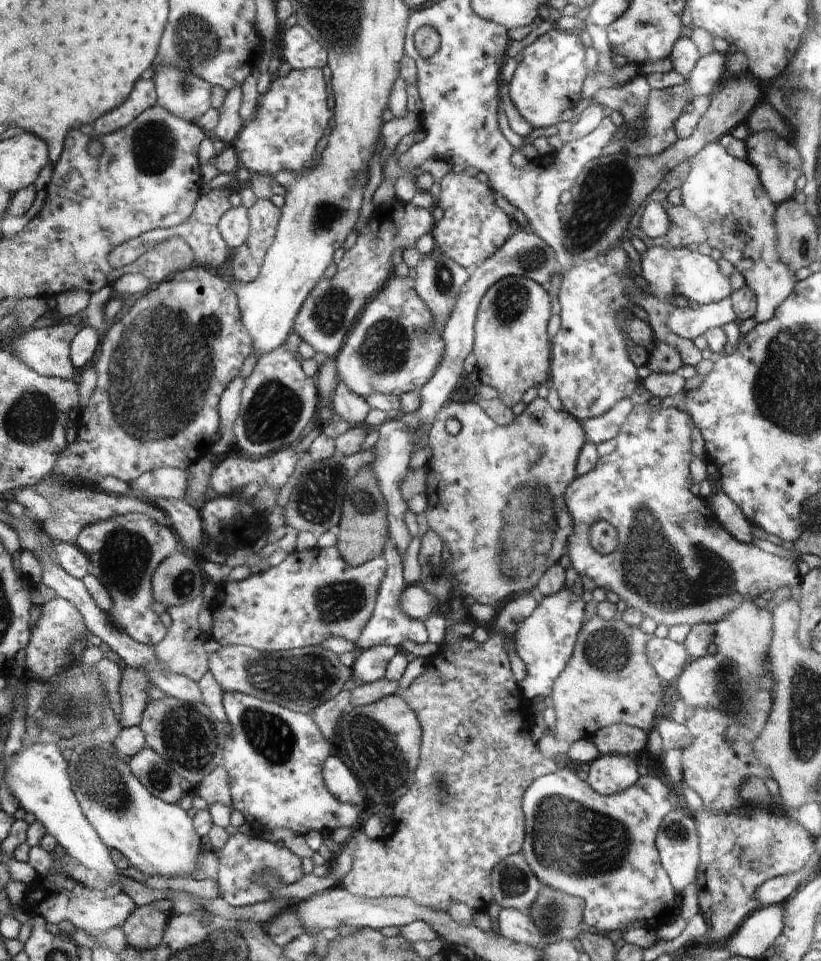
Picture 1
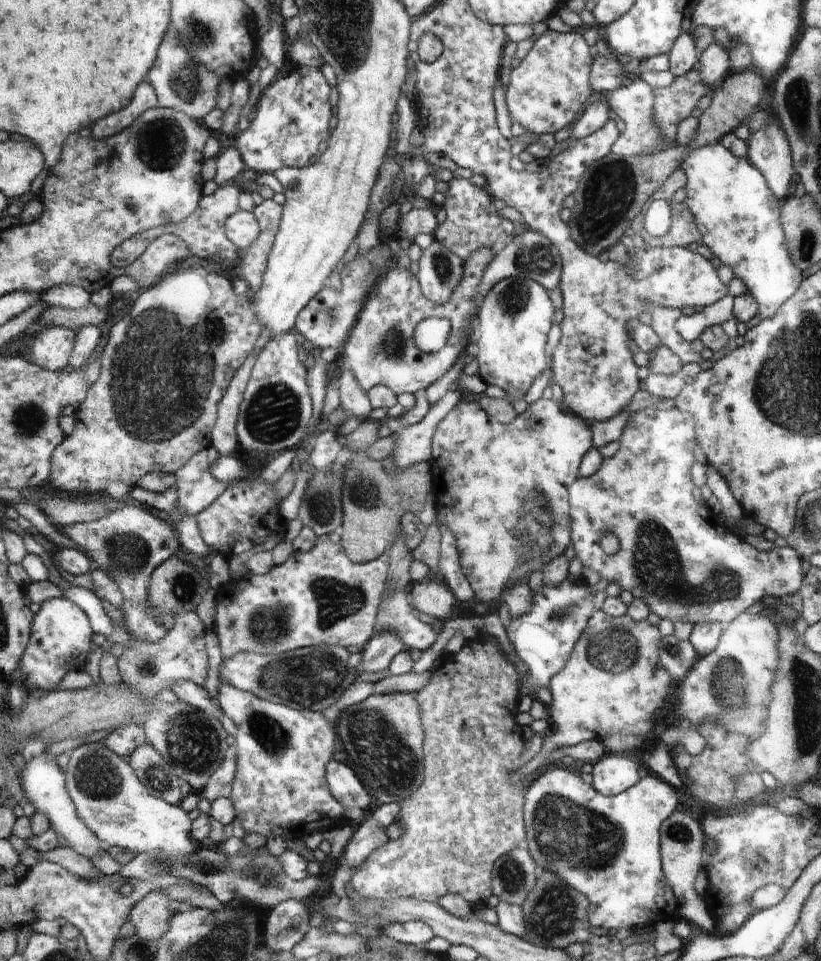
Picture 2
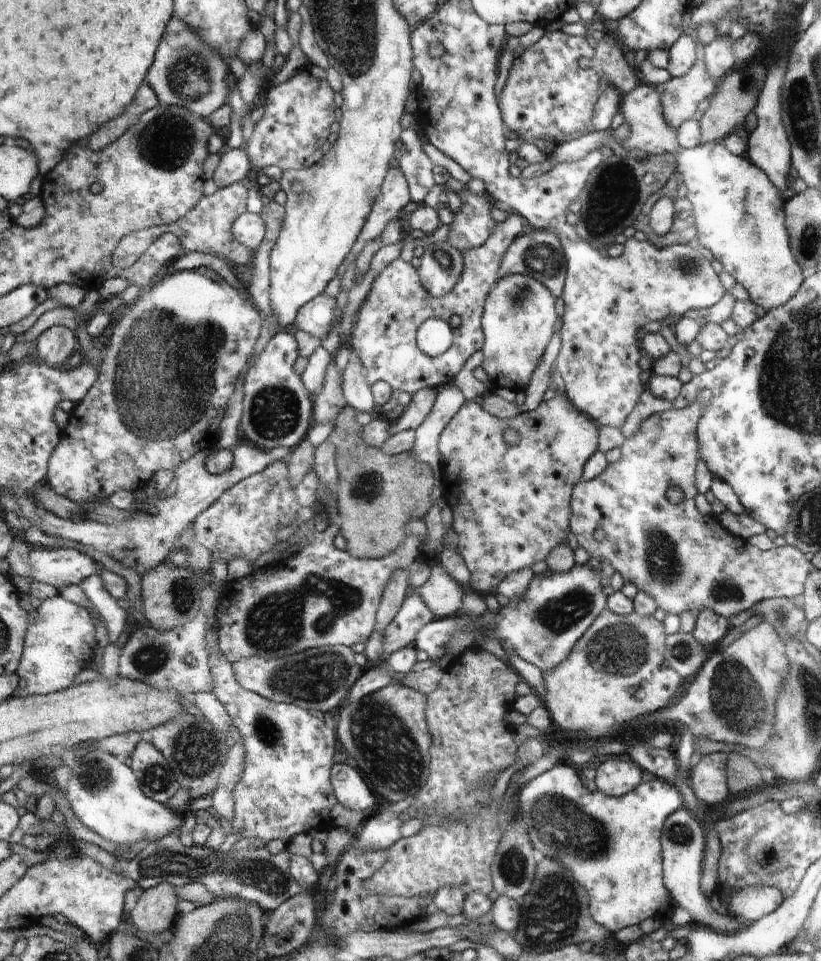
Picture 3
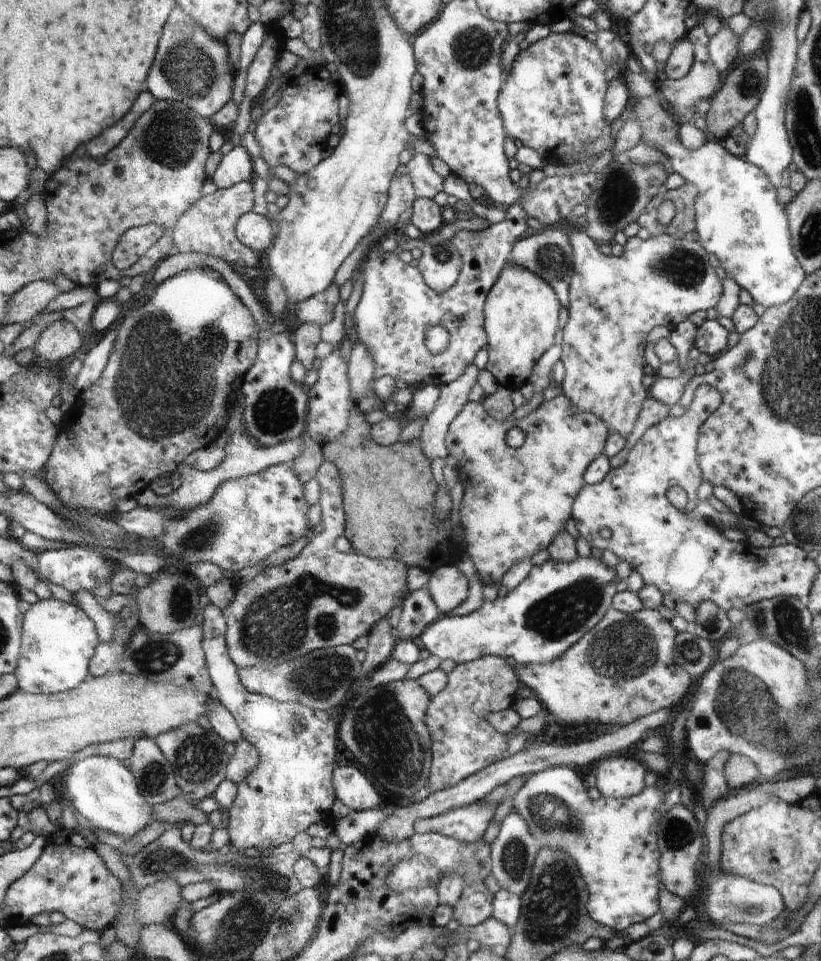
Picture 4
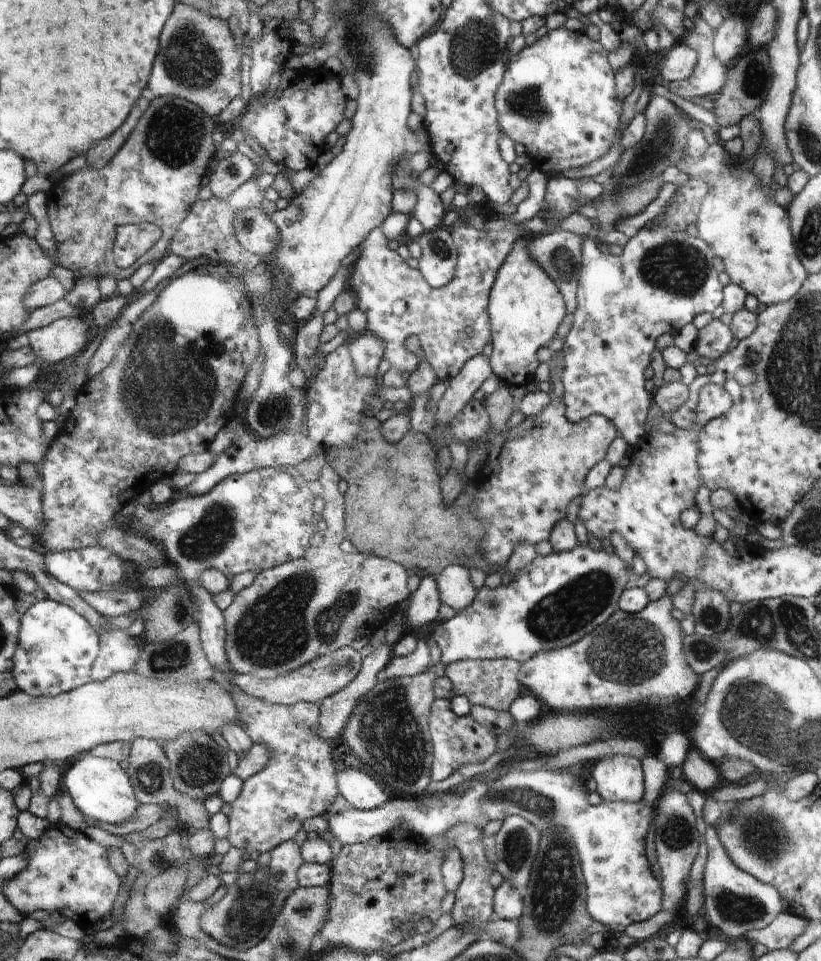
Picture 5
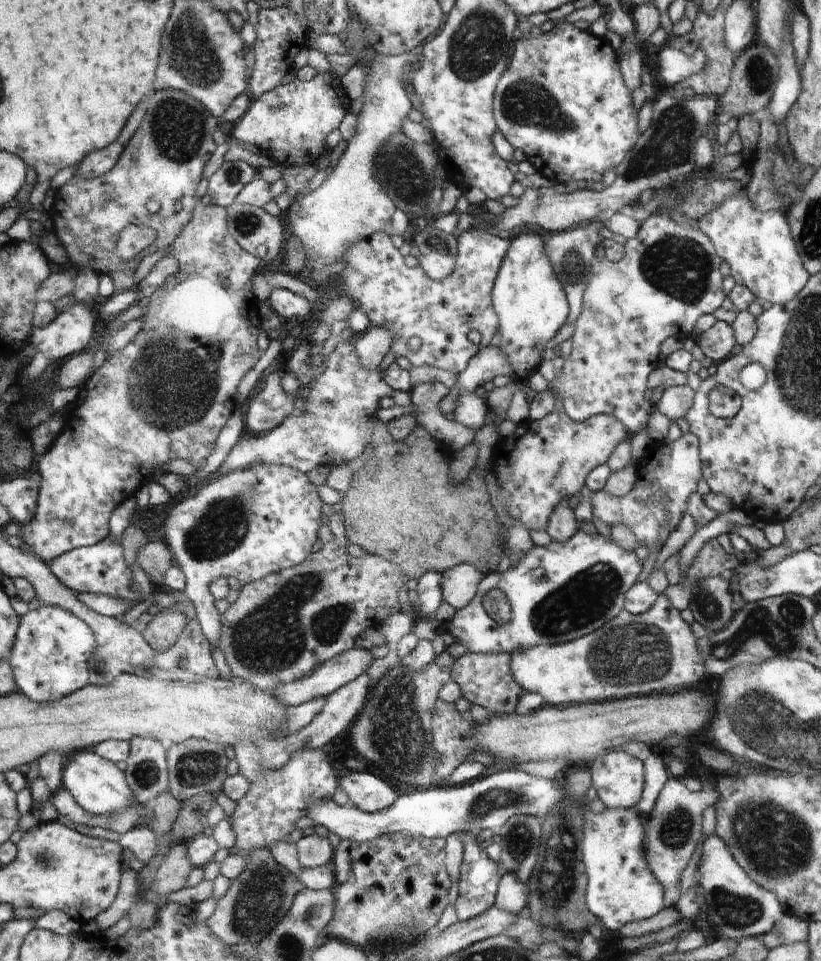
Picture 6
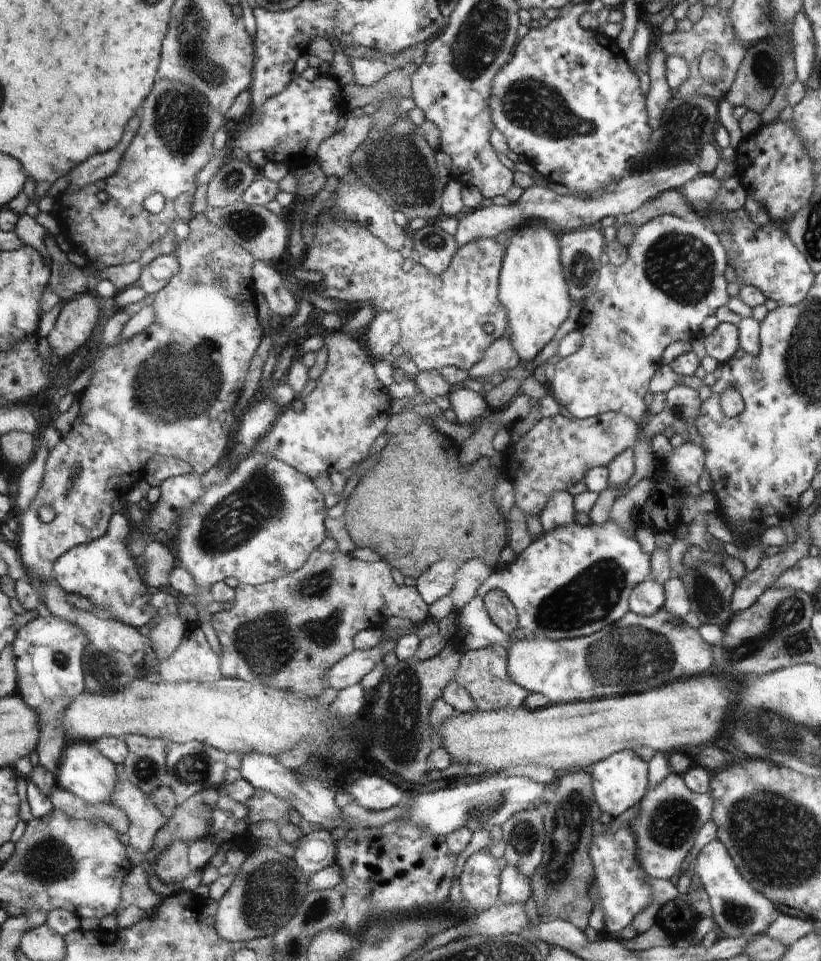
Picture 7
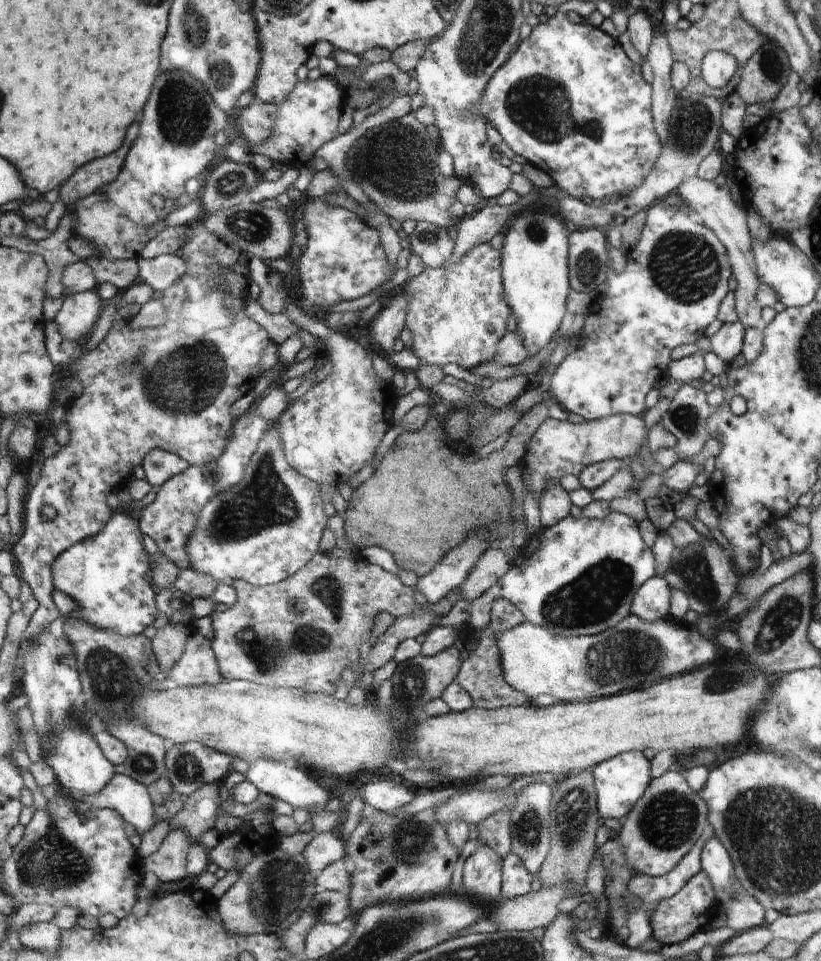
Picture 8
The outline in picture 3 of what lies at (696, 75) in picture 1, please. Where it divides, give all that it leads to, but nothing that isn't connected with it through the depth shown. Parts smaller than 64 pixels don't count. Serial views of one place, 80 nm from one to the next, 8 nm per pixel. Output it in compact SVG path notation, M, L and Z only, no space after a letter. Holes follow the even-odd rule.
M718 36L704 47L704 64L708 76L719 83L725 75L737 67L734 58L733 39L730 36Z

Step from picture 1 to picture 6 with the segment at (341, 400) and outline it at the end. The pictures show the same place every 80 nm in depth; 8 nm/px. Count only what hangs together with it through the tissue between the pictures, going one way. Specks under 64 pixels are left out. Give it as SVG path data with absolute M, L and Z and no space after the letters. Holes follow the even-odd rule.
M371 325L356 339L355 348L359 354L359 359L366 368L379 369L382 358L391 350L393 334L386 327Z

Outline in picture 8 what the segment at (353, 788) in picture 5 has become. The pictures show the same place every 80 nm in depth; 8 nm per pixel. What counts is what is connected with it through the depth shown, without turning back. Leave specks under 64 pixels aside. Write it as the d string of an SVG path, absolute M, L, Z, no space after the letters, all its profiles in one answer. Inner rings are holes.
M383 778L378 782L363 784L358 792L363 794L369 809L376 809L385 813L394 812L394 810L406 806L418 795L404 783L387 781Z

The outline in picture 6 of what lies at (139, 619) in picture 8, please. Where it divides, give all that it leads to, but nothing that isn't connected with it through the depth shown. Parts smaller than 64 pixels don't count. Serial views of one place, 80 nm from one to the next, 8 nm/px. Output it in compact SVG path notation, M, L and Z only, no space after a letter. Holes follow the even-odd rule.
M136 497L126 499L119 504L109 520L110 536L99 540L96 544L85 547L78 547L72 551L65 552L58 559L54 559L49 564L54 576L69 589L78 593L94 593L95 595L108 595L109 597L120 597L132 603L132 606L143 600L142 595L130 588L130 578L132 570L126 564L122 556L122 546L120 546L120 536L128 526L132 514L136 509Z

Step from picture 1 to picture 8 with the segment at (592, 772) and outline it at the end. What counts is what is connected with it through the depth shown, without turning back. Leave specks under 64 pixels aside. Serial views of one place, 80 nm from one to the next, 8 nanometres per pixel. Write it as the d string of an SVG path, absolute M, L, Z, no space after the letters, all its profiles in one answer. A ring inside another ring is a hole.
M628 751L602 761L592 769L598 793L598 814L604 820L622 818L636 806L641 796L648 790L650 782L650 762L644 758L642 751Z

